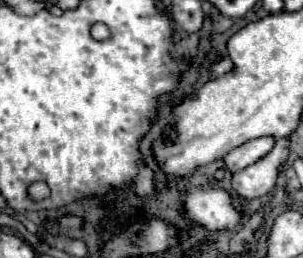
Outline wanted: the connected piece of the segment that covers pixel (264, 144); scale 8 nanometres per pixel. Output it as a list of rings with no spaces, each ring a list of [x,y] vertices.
[[[260,137],[260,139],[252,139],[252,141],[246,141],[244,145],[232,149],[226,157],[224,157],[224,167],[228,173],[238,173],[242,171],[244,167],[260,161],[274,145],[274,139],[272,137]]]

